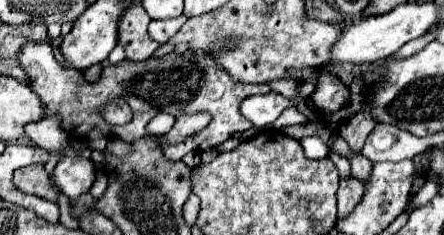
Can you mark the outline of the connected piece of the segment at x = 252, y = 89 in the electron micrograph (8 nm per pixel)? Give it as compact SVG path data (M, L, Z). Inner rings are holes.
M27 42L23 50L19 52L19 62L27 70L31 88L33 92L41 98L45 106L45 116L59 114L61 116L61 128L73 136L73 138L85 138L87 132L97 126L105 136L117 136L121 140L137 140L141 136L147 136L145 126L147 122L157 114L157 112L167 112L175 118L185 116L185 114L199 114L199 112L209 112L211 122L207 128L201 132L187 136L183 142L175 146L165 148L165 158L167 160L181 160L187 152L205 152L211 150L219 144L223 144L227 138L233 134L249 130L253 124L241 116L239 104L251 96L251 94L265 94L271 92L269 84L243 84L231 80L227 72L219 66L219 62L207 54L199 52L197 58L171 58L163 56L159 60L163 70L155 70L155 58L143 60L143 62L133 62L133 60L121 60L119 64L111 64L103 68L101 80L95 84L79 84L77 86L77 70L67 70L63 68L55 56L53 48L49 44L41 42ZM113 98L125 98L127 104L133 104L133 120L125 126L109 126L101 114L101 108L111 102Z

